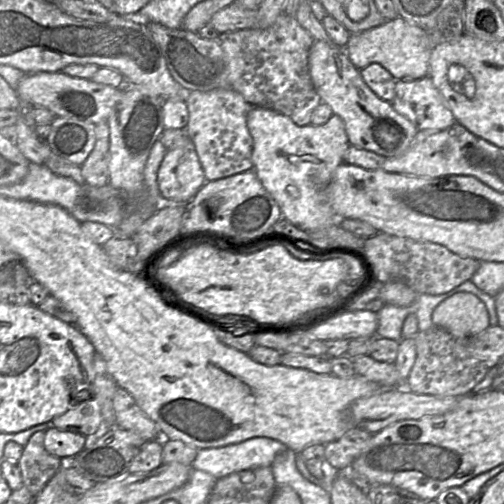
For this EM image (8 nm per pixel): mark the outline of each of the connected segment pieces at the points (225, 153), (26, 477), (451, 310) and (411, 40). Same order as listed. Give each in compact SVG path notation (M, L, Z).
M231 89L192 91L186 101L189 121L186 133L194 144L206 181L215 181L253 170L253 139L247 128L247 113L252 107Z
M45 431L34 433L18 461L24 486L37 496L66 462L51 455L44 446Z
M468 292L456 293L439 303L433 310L431 320L433 326L459 338L475 336L489 327L484 303Z
M396 17L357 34L351 34L345 52L359 70L372 63L385 68L396 80L417 80L429 74L429 59L433 46L427 31L407 20Z

